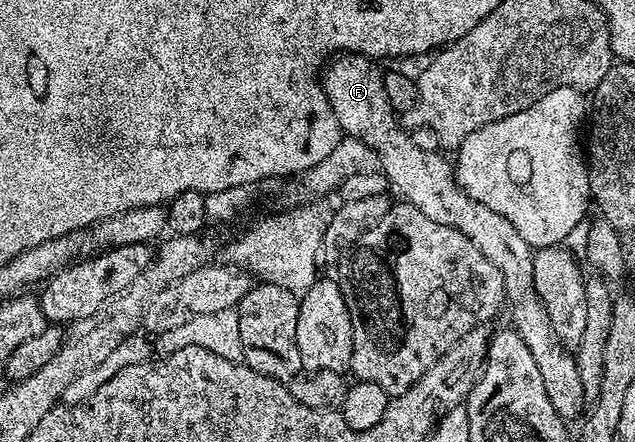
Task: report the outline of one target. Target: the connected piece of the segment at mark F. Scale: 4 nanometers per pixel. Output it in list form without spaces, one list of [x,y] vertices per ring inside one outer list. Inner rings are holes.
[[[344,52],[336,55],[322,69],[321,83],[327,95],[330,115],[337,118],[340,129],[346,135],[356,136],[379,155],[379,167],[383,175],[386,176],[388,185],[392,189],[396,188],[403,195],[400,197],[406,203],[417,206],[417,210],[421,210],[421,214],[433,218],[433,222],[441,222],[445,226],[455,228],[461,234],[465,234],[485,254],[485,258],[489,258],[489,262],[493,262],[493,266],[497,266],[497,270],[501,270],[505,281],[506,299],[513,307],[519,308],[515,312],[514,329],[525,342],[525,346],[529,346],[529,354],[533,354],[533,362],[537,362],[537,370],[541,370],[541,378],[545,382],[545,392],[549,394],[553,408],[557,410],[559,416],[563,417],[564,421],[571,422],[571,419],[585,406],[581,374],[575,364],[575,356],[557,346],[553,339],[549,314],[545,310],[543,299],[537,294],[533,282],[533,249],[531,245],[525,242],[525,238],[521,238],[521,234],[517,234],[517,230],[508,220],[501,218],[501,214],[489,210],[487,206],[481,206],[476,200],[470,200],[459,189],[459,185],[455,183],[453,164],[450,159],[446,160],[443,154],[422,152],[417,150],[417,146],[413,146],[410,135],[406,131],[403,133],[399,129],[398,122],[395,121],[398,120],[397,114],[389,106],[389,98],[385,98],[383,72],[380,69],[375,69],[375,63],[376,61],[372,57],[365,56],[362,52]]]

